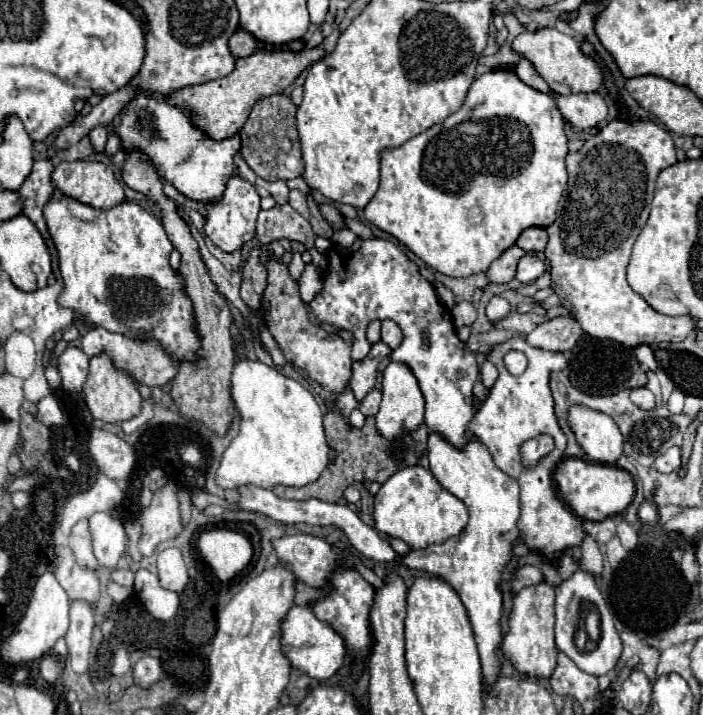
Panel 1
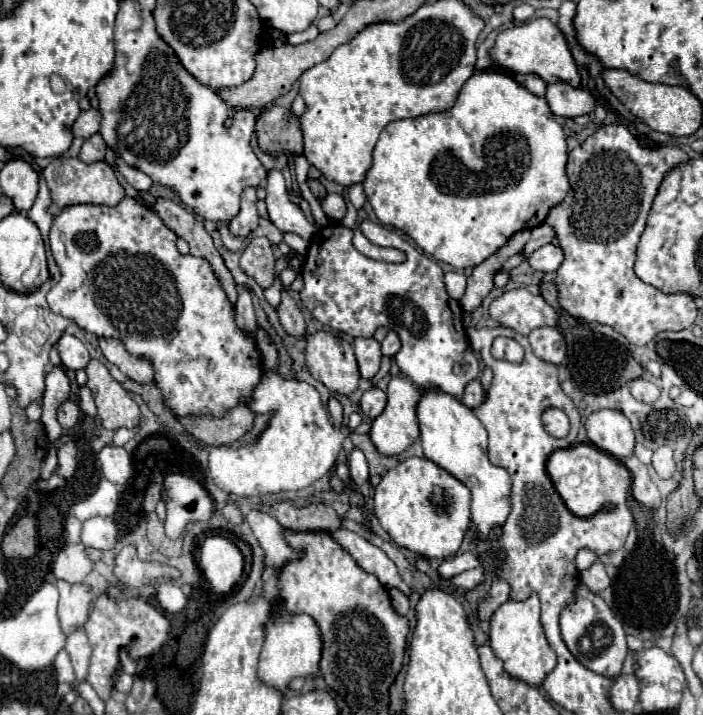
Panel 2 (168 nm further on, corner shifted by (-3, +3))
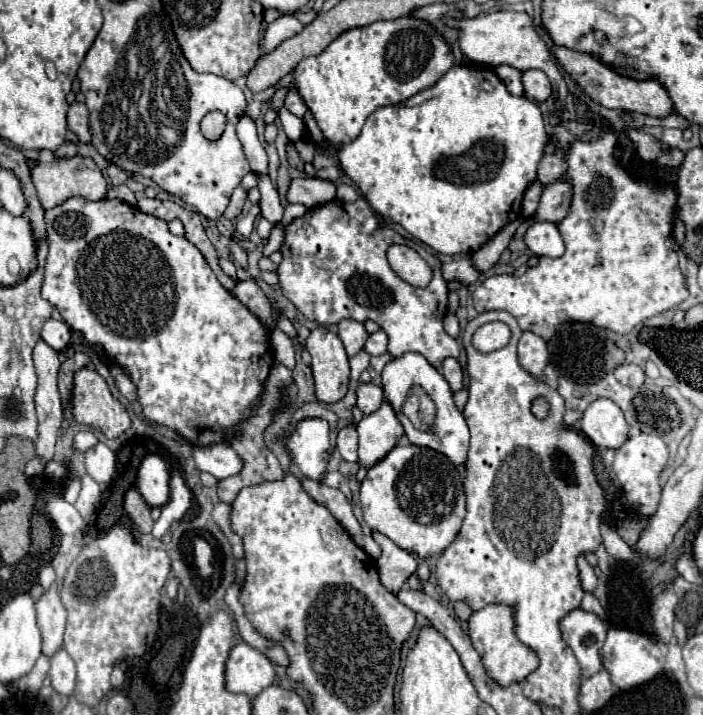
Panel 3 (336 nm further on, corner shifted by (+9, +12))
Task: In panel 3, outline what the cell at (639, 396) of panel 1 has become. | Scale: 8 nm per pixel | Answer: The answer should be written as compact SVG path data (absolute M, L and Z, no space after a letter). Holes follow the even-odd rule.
M620 364L614 374L616 374L616 380L620 384L630 386L630 388L640 388L644 384L644 378L646 378L644 370L636 364Z

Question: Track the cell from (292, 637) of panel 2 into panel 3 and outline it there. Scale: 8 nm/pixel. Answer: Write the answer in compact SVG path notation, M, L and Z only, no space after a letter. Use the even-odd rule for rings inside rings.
M246 644L232 648L226 662L226 688L230 692L242 692L254 698L264 688L272 686L274 678L274 662L262 650Z

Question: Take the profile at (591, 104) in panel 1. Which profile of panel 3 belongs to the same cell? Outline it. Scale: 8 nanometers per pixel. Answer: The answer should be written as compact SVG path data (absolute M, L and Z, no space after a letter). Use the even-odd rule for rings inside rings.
M526 70L526 72L522 72L522 84L524 84L524 94L530 100L546 102L552 96L550 80L548 80L548 76L544 76L542 70Z

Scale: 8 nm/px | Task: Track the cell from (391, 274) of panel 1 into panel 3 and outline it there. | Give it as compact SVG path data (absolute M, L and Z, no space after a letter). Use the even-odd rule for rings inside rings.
M364 198L352 204L328 202L310 208L286 228L280 252L284 256L278 266L280 288L308 320L316 320L318 324L338 324L344 318L358 322L374 320L388 336L387 351L392 358L416 352L434 368L442 368L446 358L460 356L460 344L448 336L442 326L448 284L440 274L440 260L414 240L406 240L396 230L380 224ZM392 244L410 246L428 262L434 270L434 278L426 288L410 286L390 268L386 250Z

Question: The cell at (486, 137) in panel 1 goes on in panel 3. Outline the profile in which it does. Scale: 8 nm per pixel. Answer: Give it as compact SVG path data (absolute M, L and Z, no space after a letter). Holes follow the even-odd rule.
M454 66L450 68L434 86L418 92L416 96L396 104L396 106L382 106L376 112L372 112L362 128L362 134L340 148L340 168L344 174L362 190L364 198L368 198L368 204L374 212L378 212L382 218L388 218L396 224L400 224L410 236L422 240L430 248L434 248L440 254L472 254L482 244L486 244L496 232L500 232L508 222L516 220L522 210L522 198L526 188L536 182L536 170L542 160L544 148L548 144L548 134L544 128L544 118L540 108L526 96L514 96L506 90L504 82L496 76L492 68L472 68L472 66Z

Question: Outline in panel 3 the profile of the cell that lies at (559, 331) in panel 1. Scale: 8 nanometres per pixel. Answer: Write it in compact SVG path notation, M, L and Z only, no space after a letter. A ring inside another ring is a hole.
M522 332L518 342L518 360L522 368L526 368L532 376L540 378L546 362L548 362L548 346L544 338L534 332Z

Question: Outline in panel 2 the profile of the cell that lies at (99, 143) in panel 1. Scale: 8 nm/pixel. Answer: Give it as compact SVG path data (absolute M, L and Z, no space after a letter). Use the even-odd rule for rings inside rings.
M96 133L96 135L92 135L90 139L86 139L86 143L82 145L82 149L80 149L80 153L78 153L78 159L84 161L84 163L102 161L106 149L108 149L108 147L104 145L104 139L100 137L100 133Z

